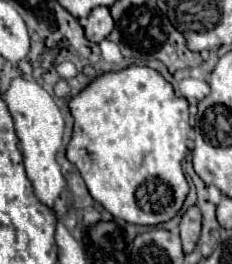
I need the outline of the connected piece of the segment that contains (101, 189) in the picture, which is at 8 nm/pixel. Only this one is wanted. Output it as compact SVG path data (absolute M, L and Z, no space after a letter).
M133 65L123 71L97 77L69 101L69 109L73 113L75 127L67 147L67 159L79 169L91 197L99 205L103 205L113 217L145 227L161 225L181 211L189 193L187 179L183 179L181 161L187 155L187 135L191 125L189 105L183 97L175 95L169 81L165 81L155 69Z

